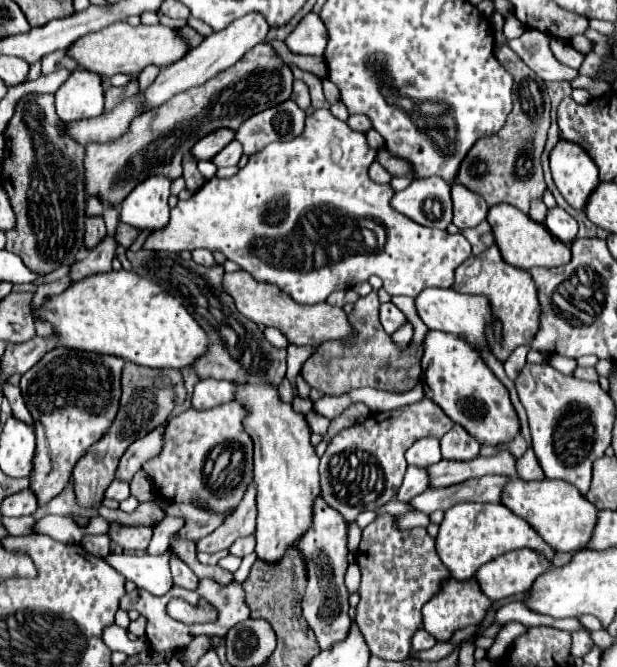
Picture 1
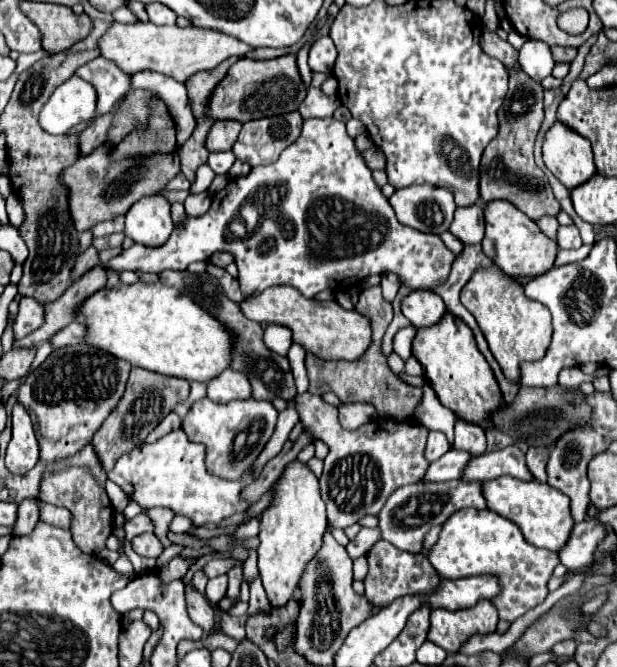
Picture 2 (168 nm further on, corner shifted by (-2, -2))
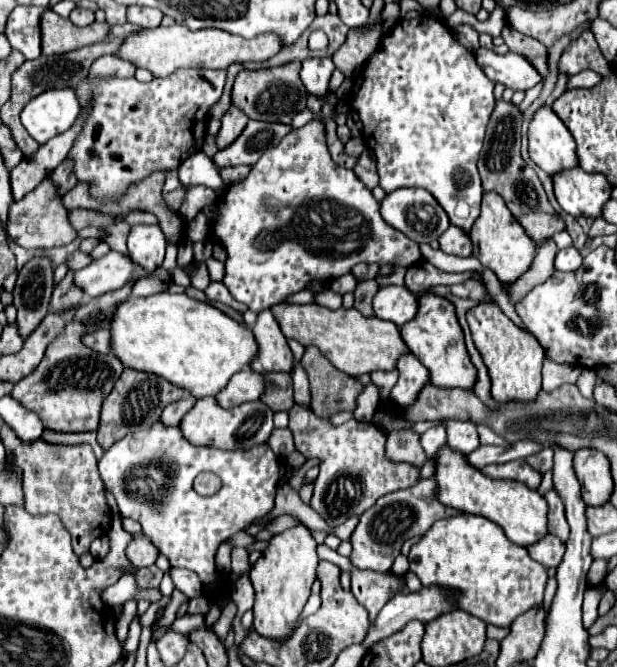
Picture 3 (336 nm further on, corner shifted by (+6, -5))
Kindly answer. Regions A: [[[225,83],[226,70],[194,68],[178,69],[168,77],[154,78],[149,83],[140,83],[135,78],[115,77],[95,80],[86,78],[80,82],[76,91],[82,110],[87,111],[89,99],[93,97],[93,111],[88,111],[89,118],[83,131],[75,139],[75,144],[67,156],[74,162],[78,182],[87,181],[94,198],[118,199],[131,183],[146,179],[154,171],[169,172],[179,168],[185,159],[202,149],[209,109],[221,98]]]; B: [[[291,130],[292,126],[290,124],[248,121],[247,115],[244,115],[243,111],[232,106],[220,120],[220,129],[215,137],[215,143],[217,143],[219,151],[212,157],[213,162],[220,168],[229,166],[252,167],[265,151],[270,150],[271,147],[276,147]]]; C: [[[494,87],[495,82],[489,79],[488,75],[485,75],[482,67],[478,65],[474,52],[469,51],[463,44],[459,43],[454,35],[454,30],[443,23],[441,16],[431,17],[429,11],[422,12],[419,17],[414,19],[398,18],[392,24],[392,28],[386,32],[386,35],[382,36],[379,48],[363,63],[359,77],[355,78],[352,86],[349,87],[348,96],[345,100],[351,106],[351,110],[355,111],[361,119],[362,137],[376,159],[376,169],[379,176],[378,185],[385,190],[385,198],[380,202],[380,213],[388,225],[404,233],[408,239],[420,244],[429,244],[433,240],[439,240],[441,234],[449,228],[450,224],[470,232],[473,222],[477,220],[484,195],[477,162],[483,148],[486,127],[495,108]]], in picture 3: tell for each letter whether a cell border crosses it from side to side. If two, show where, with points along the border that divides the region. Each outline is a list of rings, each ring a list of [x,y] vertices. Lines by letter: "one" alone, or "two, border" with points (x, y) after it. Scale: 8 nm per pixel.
A: one
B: two, border (248, 121), (240, 133), (229, 144), (219, 150)
C: two, border (385, 194), (404, 186), (425, 188), (442, 207), (450, 223)

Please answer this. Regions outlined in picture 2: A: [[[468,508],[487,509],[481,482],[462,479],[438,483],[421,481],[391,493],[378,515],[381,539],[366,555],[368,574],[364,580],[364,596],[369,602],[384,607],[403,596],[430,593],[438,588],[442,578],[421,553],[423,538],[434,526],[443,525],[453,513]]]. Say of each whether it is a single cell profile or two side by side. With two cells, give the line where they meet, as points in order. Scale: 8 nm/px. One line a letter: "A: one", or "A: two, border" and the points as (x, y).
A: two, border (381, 539), (389, 541), (399, 549), (420, 553)

